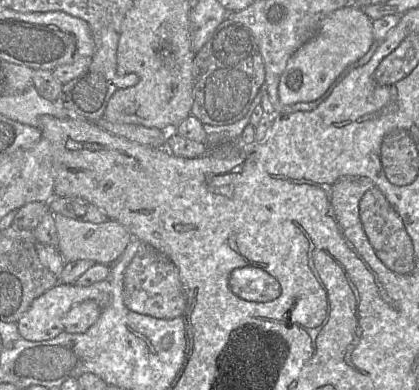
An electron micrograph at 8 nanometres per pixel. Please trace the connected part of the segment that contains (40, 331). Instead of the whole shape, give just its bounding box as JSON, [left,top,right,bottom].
[17,279,112,341]

